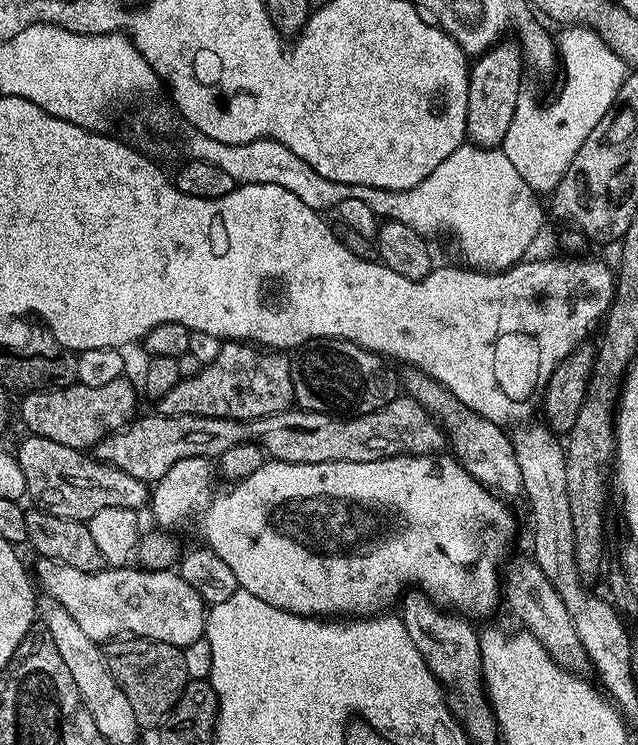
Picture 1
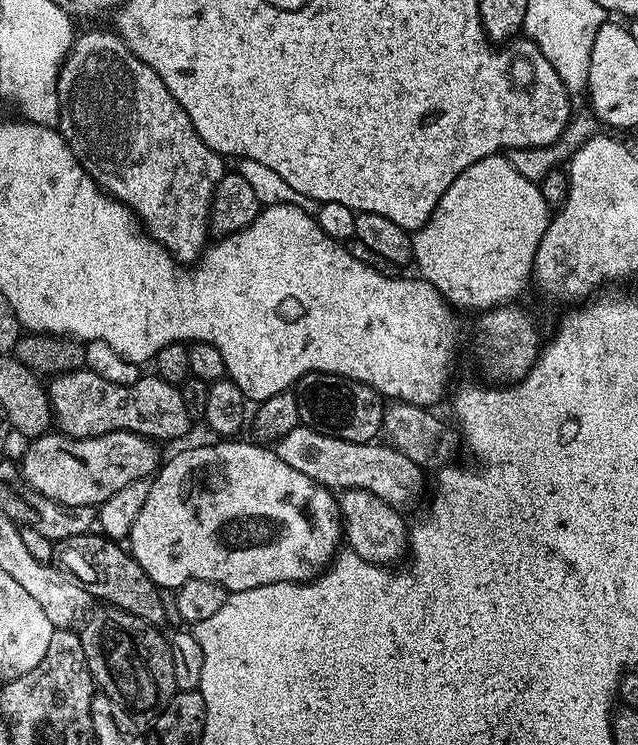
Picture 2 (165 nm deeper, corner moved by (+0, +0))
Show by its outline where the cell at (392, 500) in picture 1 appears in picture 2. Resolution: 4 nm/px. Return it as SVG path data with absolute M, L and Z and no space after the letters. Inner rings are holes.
M228 438L223 442L216 442L220 444L204 444L201 448L196 448L193 452L180 452L177 456L172 456L163 461L162 467L155 473L154 479L148 485L148 493L146 494L146 503L142 506L142 514L138 514L138 518L134 518L134 526L132 527L132 535L130 537L130 551L135 558L136 561L142 566L142 570L147 576L153 580L161 589L167 590L175 590L186 582L190 582L194 578L202 578L205 580L216 581L223 588L227 588L229 593L233 592L241 592L242 590L250 590L251 588L266 588L269 586L275 586L277 584L298 584L301 582L312 582L317 579L318 573L316 571L319 570L320 567L323 566L324 563L327 562L328 559L332 556L332 551L336 548L336 543L340 540L340 520L336 517L336 500L331 491L328 488L317 484L315 481L311 480L308 476L303 476L301 472L298 470L294 470L290 466L286 464L286 462L282 462L282 458L278 458L278 454L271 448L262 444L257 444L255 442L247 442L248 444L243 444L240 441L240 438Z

